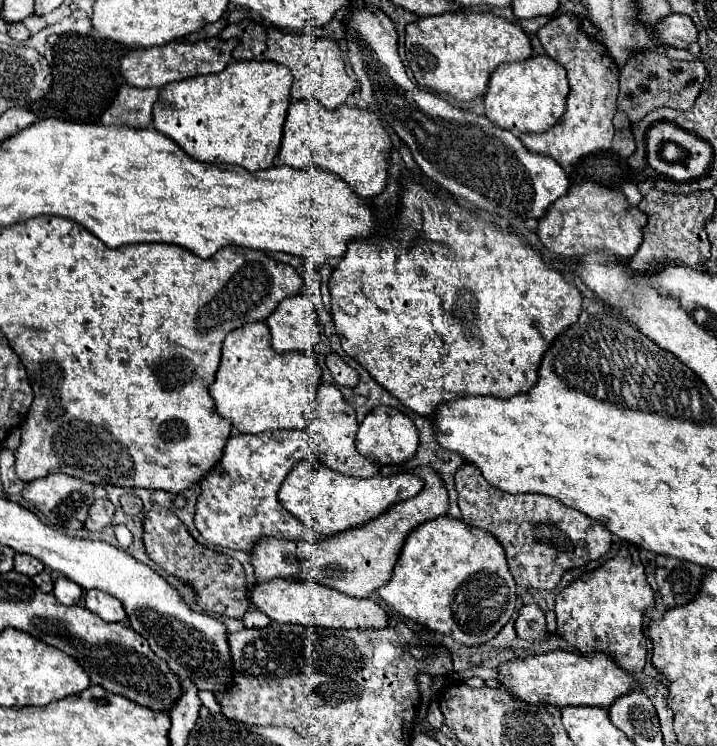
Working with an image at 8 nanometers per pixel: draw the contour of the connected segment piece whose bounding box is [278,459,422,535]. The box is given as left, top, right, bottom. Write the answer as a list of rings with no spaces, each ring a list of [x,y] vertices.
[[[318,459],[296,463],[296,469],[288,473],[284,479],[278,499],[286,511],[298,517],[306,527],[320,535],[336,535],[340,531],[362,525],[376,515],[384,513],[390,505],[400,503],[408,497],[416,497],[422,491],[422,479],[414,473],[398,473],[398,475],[374,475],[368,479],[356,479],[340,475],[328,467],[322,467]]]

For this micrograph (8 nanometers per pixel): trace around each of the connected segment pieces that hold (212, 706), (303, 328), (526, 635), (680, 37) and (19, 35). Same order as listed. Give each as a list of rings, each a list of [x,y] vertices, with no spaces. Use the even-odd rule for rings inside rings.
[[[198,691],[198,696],[202,702],[202,705],[207,707],[212,715],[221,713],[220,705],[216,701],[216,698],[212,692],[209,691]]]
[[[298,293],[284,299],[268,317],[272,347],[276,351],[312,351],[320,341],[318,311],[314,303]]]
[[[524,605],[516,619],[516,633],[526,641],[542,641],[546,639],[546,621],[544,613],[538,605]]]
[[[668,15],[656,21],[652,29],[662,45],[670,45],[676,49],[686,49],[690,43],[698,41],[698,31],[686,15]]]
[[[6,23],[8,25],[8,35],[16,41],[26,41],[30,37],[30,31],[24,27],[24,23]]]

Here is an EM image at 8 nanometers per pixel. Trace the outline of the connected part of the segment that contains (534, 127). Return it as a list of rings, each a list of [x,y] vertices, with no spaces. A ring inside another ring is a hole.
[[[536,55],[526,61],[514,61],[500,65],[488,83],[488,91],[484,95],[486,117],[514,135],[518,133],[542,133],[550,129],[566,109],[568,95],[568,79],[566,69],[550,59],[548,55]]]

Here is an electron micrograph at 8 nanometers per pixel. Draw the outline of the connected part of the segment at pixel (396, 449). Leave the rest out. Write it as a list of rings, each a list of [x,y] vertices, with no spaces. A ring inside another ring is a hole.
[[[376,407],[372,409],[364,421],[360,423],[360,429],[358,429],[358,437],[356,437],[356,449],[380,463],[380,465],[396,465],[396,463],[404,463],[408,459],[414,457],[416,449],[418,449],[418,431],[416,431],[416,425],[412,423],[410,417],[406,417],[404,413],[400,413],[398,409],[394,407]]]

